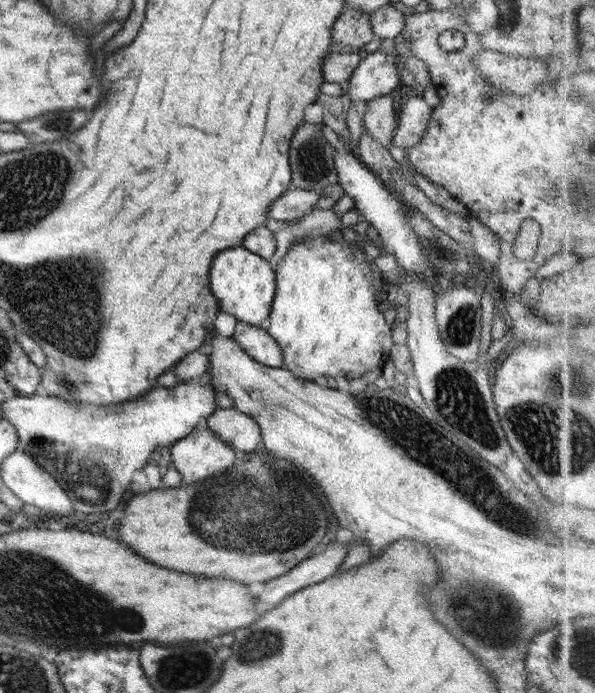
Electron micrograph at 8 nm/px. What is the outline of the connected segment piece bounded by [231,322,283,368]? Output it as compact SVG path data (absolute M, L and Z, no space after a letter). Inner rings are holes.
M238 322L232 337L256 362L264 366L280 368L283 366L282 349L278 341L270 336L270 333L260 328L251 326L246 322Z

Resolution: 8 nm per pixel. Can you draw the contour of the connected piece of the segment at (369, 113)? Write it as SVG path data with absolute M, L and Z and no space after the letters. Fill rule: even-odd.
M391 94L366 101L366 113L363 119L364 128L371 133L372 139L380 142L380 145L388 150L394 146L392 134L397 126L395 102Z

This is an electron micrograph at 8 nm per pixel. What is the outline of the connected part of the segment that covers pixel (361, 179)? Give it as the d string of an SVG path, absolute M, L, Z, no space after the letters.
M332 130L325 131L328 144L332 144L334 148L334 166L336 166L338 184L346 191L346 195L354 200L354 207L358 214L364 216L363 220L369 222L369 226L374 226L374 230L378 232L378 236L382 239L383 246L381 251L386 254L395 256L395 260L399 268L404 268L408 272L420 274L431 278L434 273L428 263L428 259L424 257L424 249L422 243L418 239L418 235L414 233L412 225L408 223L408 215L406 215L406 205L402 203L397 194L393 194L382 179L372 173L370 169L359 159L358 155L349 148L347 143L343 143L336 133Z

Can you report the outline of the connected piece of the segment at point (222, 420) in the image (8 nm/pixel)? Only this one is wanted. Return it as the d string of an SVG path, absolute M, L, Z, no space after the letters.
M234 407L216 409L206 418L206 425L236 452L257 451L261 446L260 425Z

